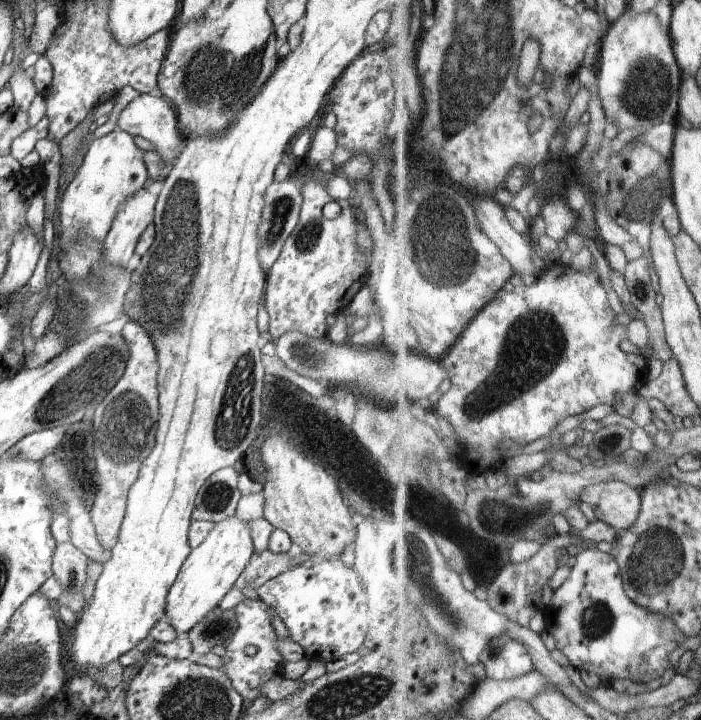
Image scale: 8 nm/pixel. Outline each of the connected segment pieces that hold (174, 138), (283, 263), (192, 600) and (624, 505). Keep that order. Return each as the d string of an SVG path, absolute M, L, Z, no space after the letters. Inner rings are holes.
M140 93L139 96L136 96L120 112L116 127L126 131L134 138L140 136L152 142L157 148L156 151L172 168L174 160L176 160L176 146L182 142L183 138L177 125L176 111L158 93Z
M311 176L301 178L300 190L303 201L298 222L266 275L264 300L271 338L279 338L292 331L313 339L326 336L326 316L343 311L360 287L368 284L368 260L357 246L357 221L352 198L334 200L326 191L324 180L315 180ZM332 201L340 204L341 212L336 218L328 219L322 209Z
M236 516L215 523L204 542L193 547L166 595L165 615L168 616L169 625L177 632L177 636L188 634L212 609L219 606L224 595L234 587L236 579L242 574L253 550L247 522Z
M610 481L589 486L583 494L582 501L587 502L596 512L598 519L613 524L616 528L627 531L633 527L643 511L645 496L644 490L624 481Z

